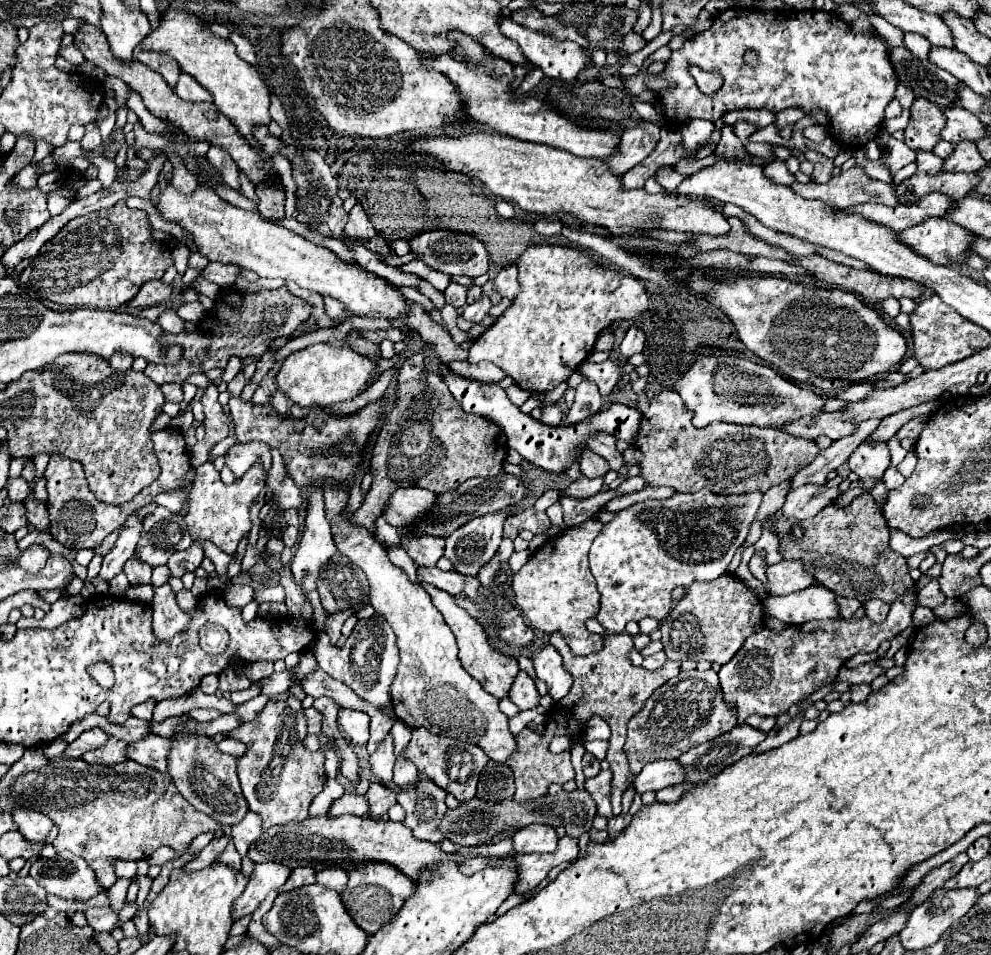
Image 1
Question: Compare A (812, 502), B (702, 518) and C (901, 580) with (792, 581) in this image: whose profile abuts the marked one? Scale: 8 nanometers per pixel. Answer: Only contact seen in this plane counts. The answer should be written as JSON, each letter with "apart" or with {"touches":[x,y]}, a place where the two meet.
{"A":"apart","B":"apart","C":{"touches":[804,567]}}

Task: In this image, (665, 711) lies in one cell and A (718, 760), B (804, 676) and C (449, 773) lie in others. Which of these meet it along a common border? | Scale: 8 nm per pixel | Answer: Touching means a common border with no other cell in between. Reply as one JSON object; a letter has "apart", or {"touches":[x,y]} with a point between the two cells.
{"A":{"touches":[705,741]},"B":{"touches":[724,699]},"C":"apart"}

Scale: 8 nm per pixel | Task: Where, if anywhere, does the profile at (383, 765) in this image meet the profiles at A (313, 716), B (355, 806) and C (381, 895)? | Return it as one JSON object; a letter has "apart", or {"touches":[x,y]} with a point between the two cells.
{"A":"apart","B":"apart","C":"apart"}

